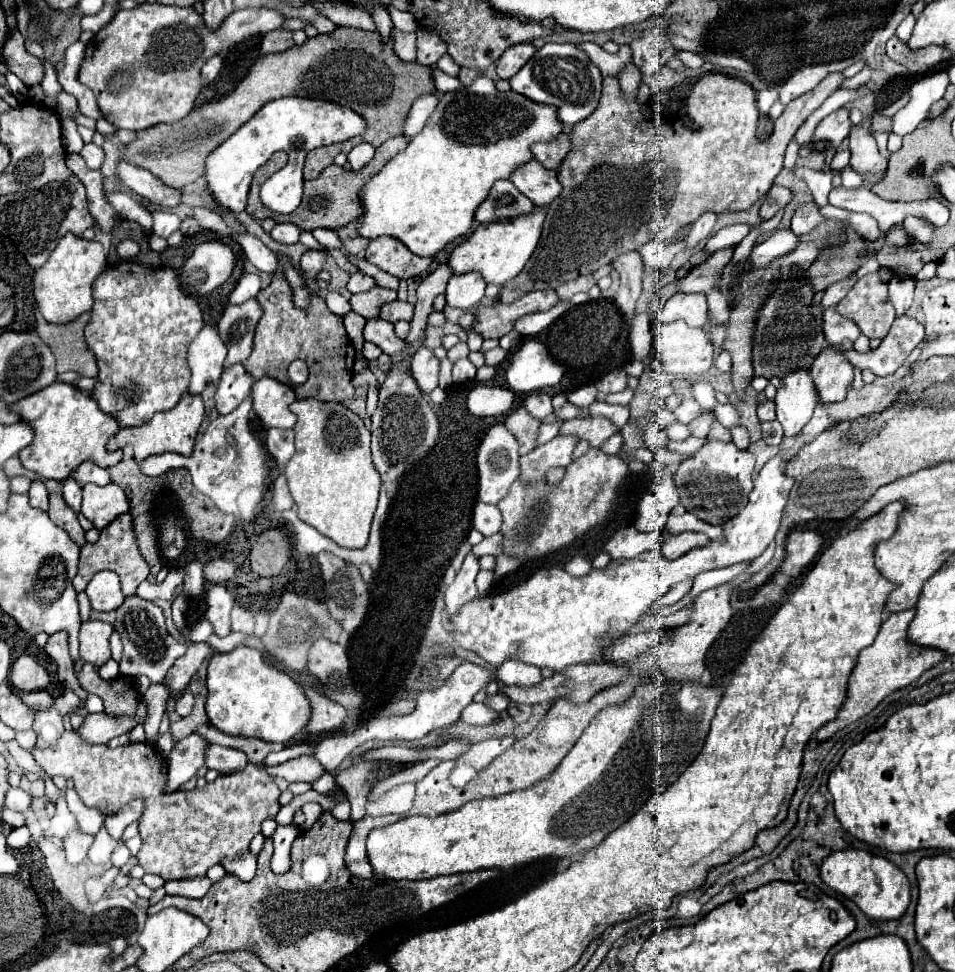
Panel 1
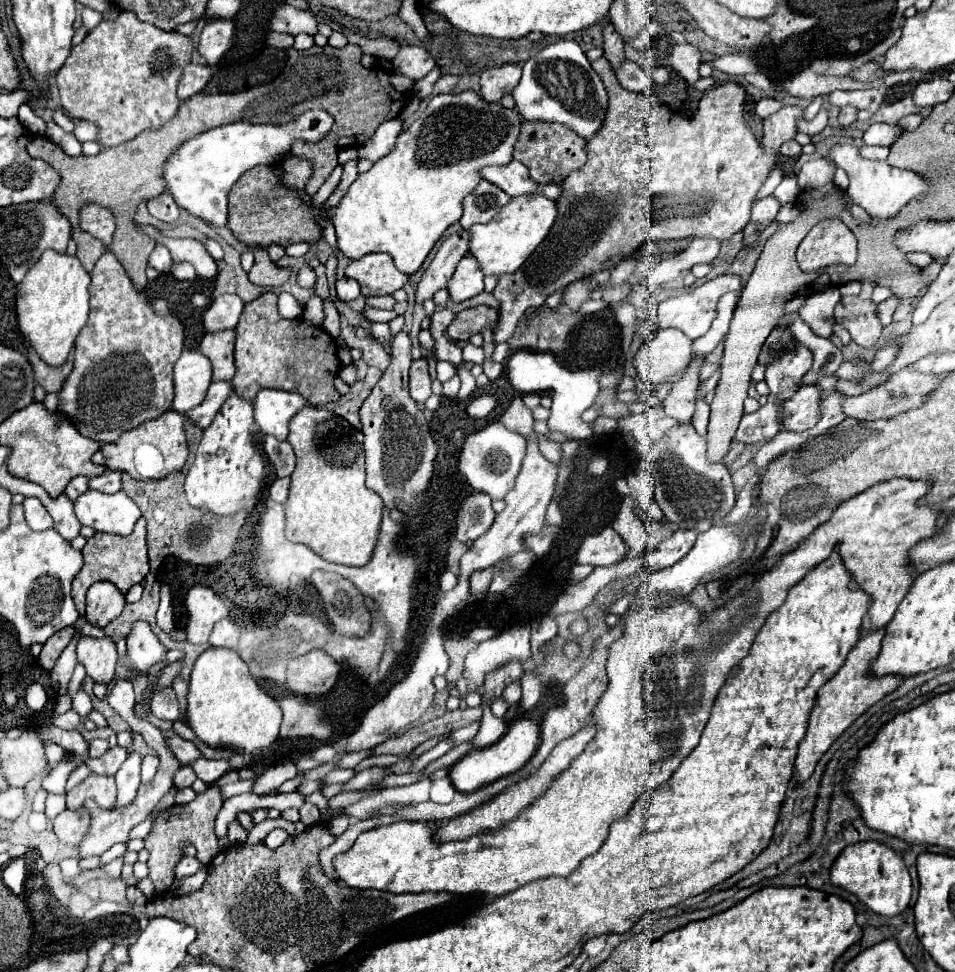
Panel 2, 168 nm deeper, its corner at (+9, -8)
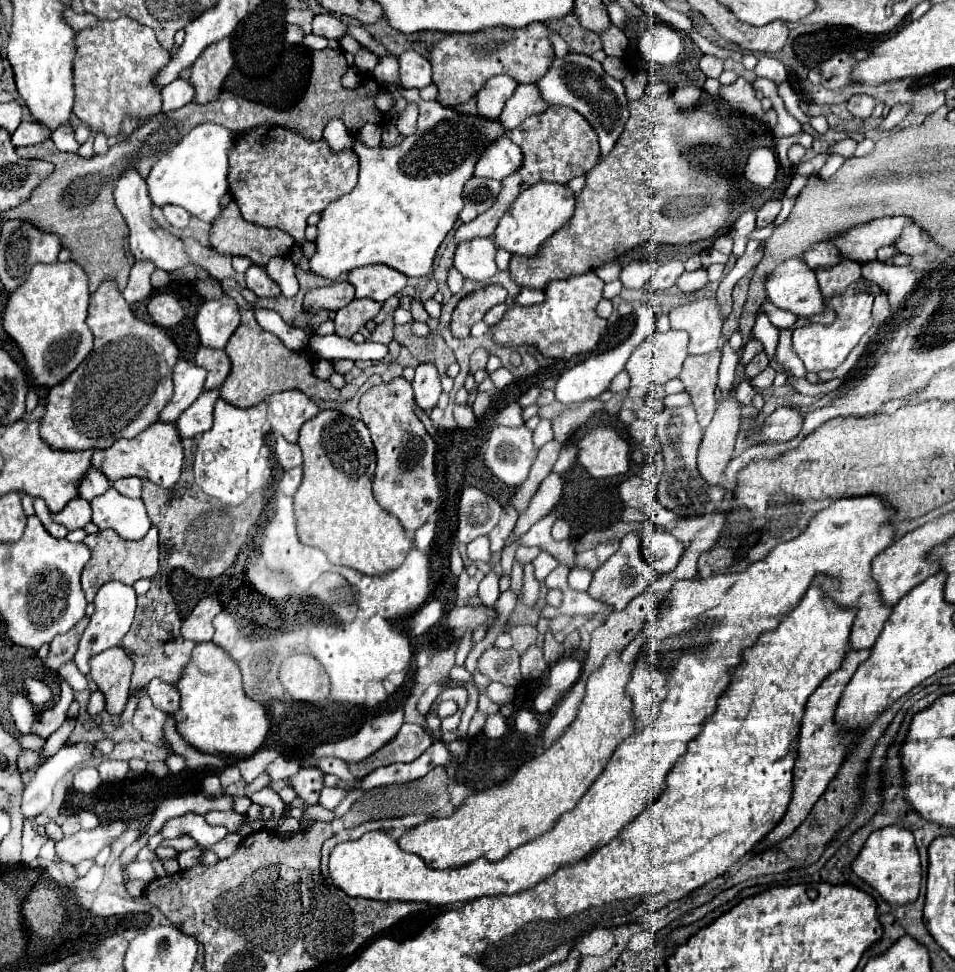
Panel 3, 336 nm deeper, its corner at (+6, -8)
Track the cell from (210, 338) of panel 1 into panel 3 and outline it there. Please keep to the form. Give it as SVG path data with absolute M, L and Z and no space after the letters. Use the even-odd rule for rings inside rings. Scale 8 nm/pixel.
M179 361L173 369L173 383L175 383L173 397L159 413L159 421L165 423L175 423L179 415L203 393L205 369L197 367L191 361Z

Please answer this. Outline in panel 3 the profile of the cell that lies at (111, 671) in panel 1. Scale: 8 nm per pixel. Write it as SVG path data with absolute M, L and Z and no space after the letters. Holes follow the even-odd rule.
M93 691L93 693L91 693L91 699L89 699L89 705L87 705L87 713L89 713L89 715L97 715L97 713L103 711L103 707L105 707L105 697L103 697L103 693L101 693L101 691Z

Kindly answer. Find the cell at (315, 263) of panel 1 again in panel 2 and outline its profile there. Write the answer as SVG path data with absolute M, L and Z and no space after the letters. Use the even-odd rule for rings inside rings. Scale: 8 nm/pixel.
M256 247L254 249L254 257L256 257L256 265L254 269L248 273L250 281L256 285L272 285L272 287L280 287L284 285L290 275L292 275L292 267L278 267L268 259L268 253L264 247Z

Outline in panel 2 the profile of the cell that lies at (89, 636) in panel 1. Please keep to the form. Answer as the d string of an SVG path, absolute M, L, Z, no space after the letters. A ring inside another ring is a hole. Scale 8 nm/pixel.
M82 635L78 641L78 661L96 683L110 683L116 677L116 645L112 639Z

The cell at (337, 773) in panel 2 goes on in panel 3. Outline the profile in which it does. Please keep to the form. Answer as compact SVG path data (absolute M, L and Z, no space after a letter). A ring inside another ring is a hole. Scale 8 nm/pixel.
M299 769L297 775L287 779L295 793L303 799L303 807L317 805L319 793L323 789L323 773L319 769Z

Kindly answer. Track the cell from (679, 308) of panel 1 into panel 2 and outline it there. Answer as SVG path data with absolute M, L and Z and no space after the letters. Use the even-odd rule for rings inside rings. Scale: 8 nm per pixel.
M724 273L724 275L716 277L716 279L706 281L700 287L692 289L686 295L678 295L678 297L666 299L666 301L662 301L658 305L658 327L676 327L682 333L686 333L690 339L698 339L710 329L710 323L712 323L712 319L716 315L716 303L718 303L720 295L730 293L730 291L732 293L740 293L740 289L742 289L742 277Z

